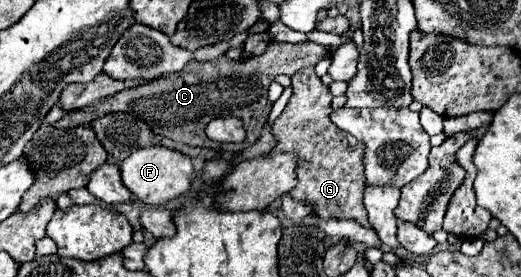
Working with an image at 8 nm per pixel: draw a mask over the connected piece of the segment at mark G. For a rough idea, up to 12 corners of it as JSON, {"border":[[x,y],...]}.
{"border":[[313,68],[273,124],[299,156],[291,198],[323,220],[371,228],[363,142],[331,124]]}

